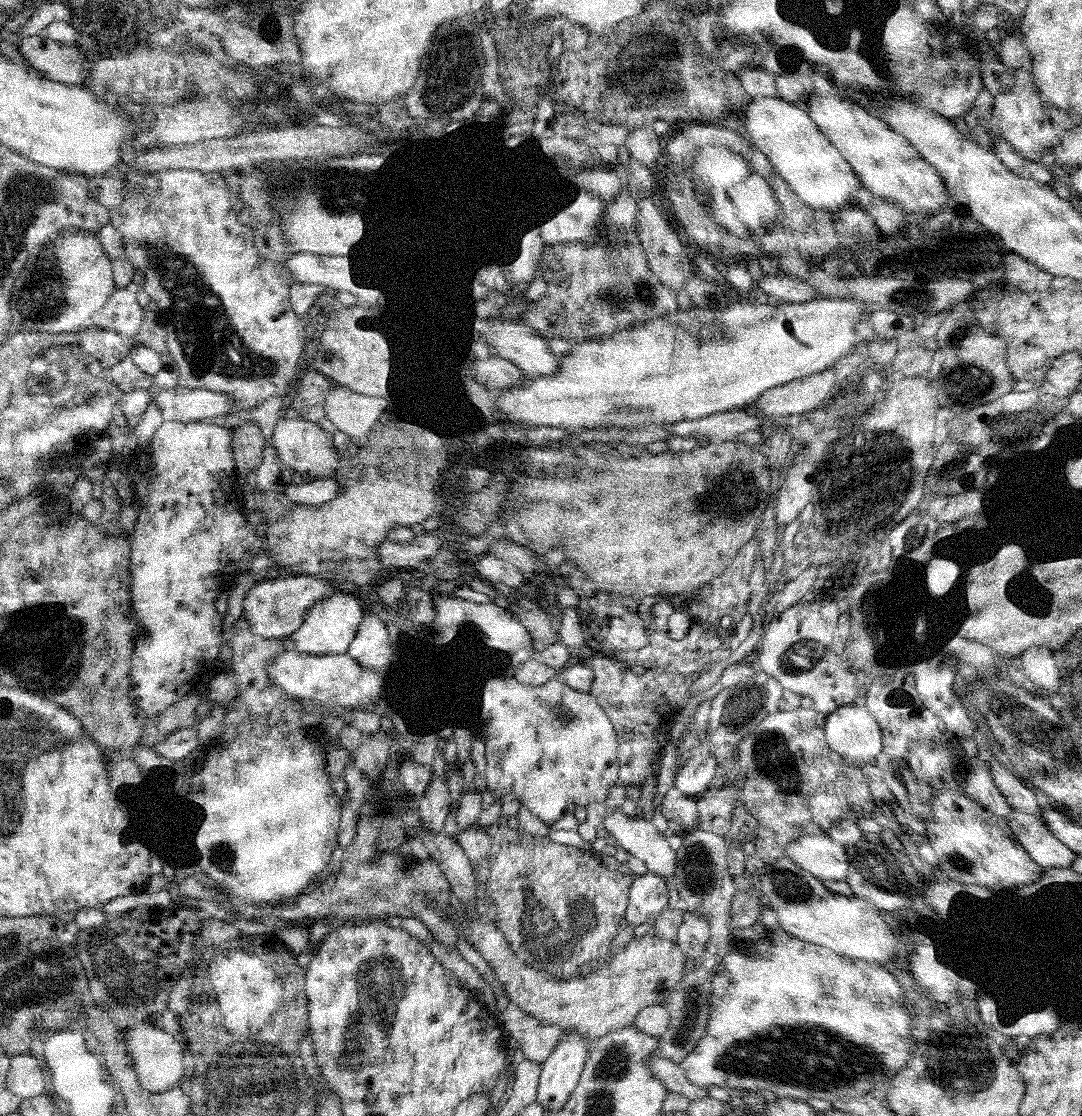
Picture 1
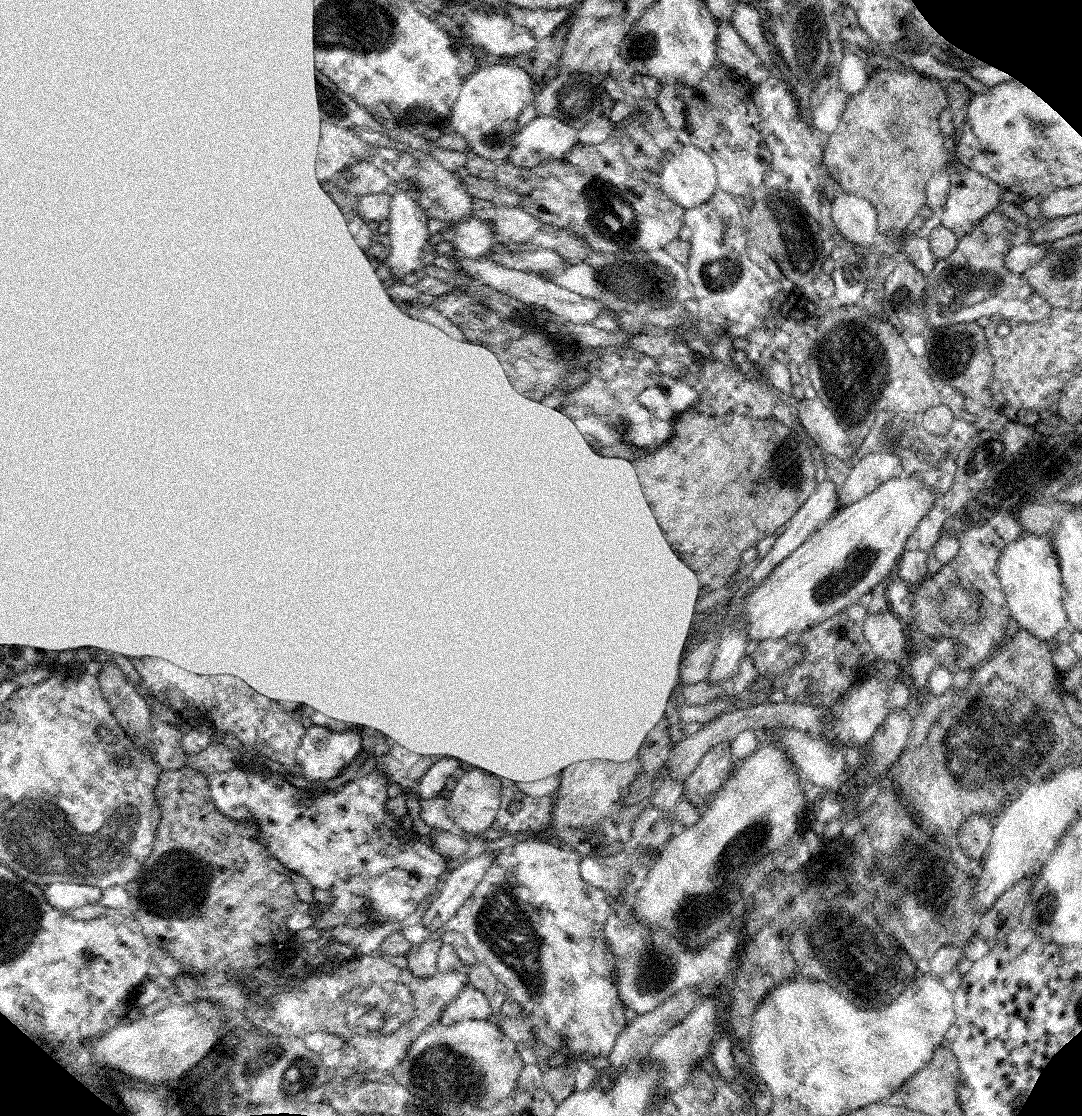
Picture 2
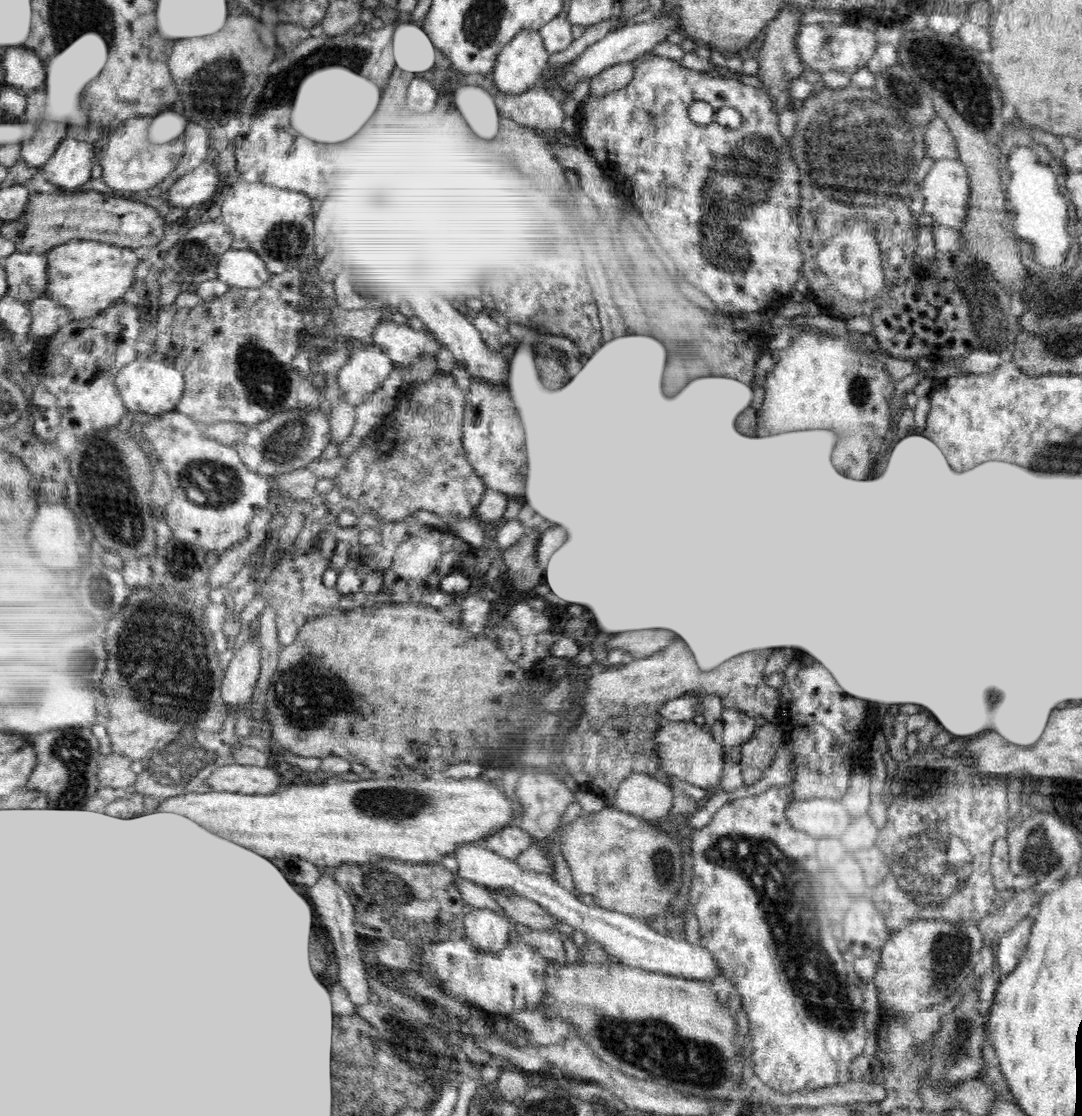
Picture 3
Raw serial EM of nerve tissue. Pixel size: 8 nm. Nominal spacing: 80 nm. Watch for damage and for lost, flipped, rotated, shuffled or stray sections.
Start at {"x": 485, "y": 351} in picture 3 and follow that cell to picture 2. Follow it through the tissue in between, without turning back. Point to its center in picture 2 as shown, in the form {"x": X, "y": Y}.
{"x": 409, "y": 233}

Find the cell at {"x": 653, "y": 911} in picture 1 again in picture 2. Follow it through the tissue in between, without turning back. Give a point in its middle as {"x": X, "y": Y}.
{"x": 373, "y": 207}

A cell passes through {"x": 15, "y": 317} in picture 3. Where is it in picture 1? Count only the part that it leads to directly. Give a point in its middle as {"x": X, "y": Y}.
{"x": 1017, "y": 793}

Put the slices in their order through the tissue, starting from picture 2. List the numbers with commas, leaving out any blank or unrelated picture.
2, 1, 3

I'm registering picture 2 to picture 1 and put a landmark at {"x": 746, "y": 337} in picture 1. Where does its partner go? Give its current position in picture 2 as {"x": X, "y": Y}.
{"x": 869, "y": 546}

